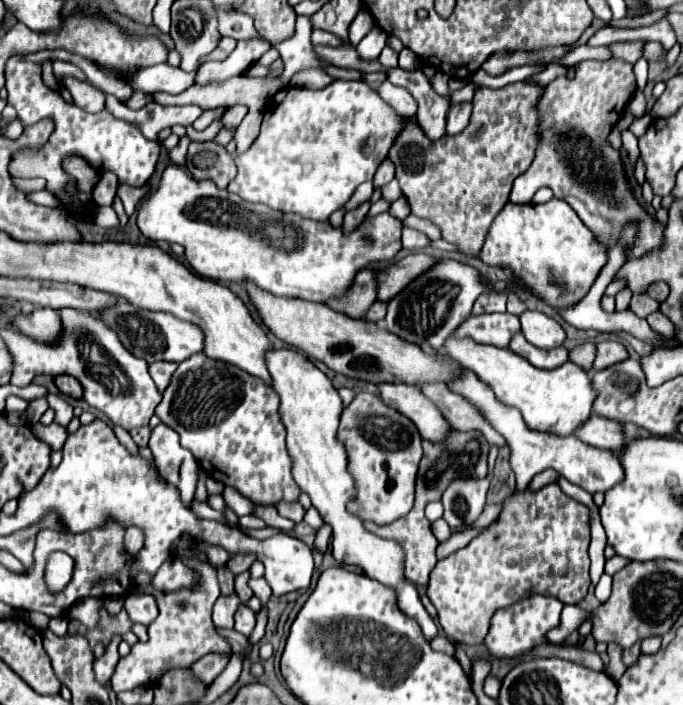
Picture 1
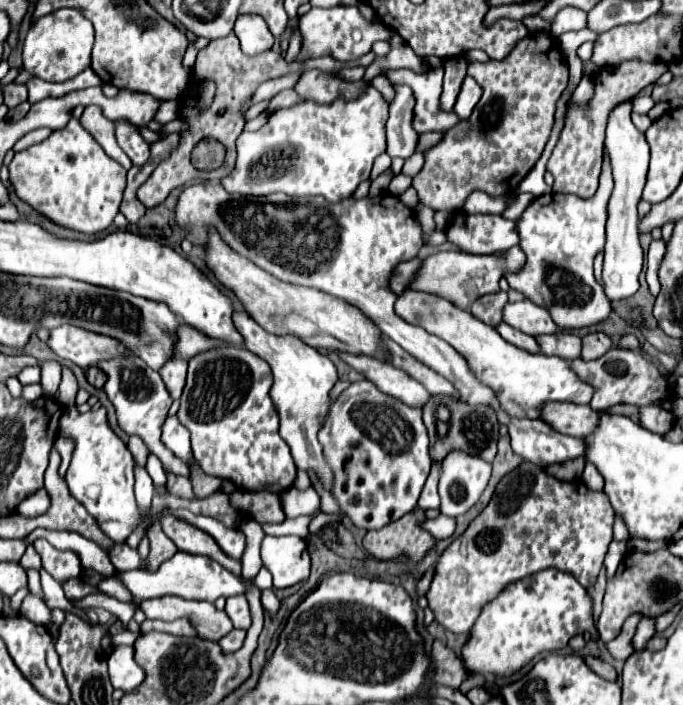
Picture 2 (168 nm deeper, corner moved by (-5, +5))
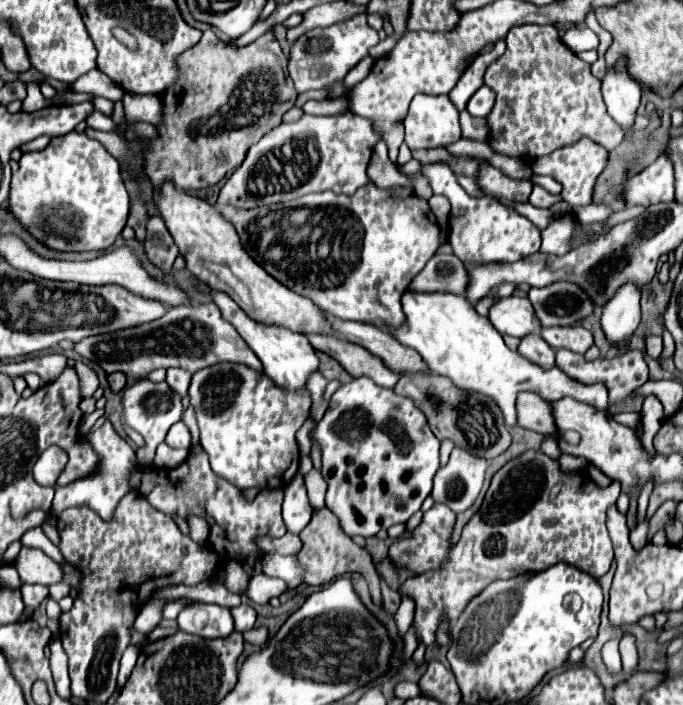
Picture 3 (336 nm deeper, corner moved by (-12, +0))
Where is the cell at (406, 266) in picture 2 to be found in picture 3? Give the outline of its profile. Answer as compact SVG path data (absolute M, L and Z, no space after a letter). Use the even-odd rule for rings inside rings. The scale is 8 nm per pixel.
M436 253L430 263L414 277L410 289L416 291L452 291L466 293L468 269L456 255Z

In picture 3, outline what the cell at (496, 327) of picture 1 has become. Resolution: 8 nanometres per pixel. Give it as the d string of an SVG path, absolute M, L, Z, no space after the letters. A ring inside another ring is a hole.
M530 333L528 337L524 337L520 341L518 353L526 359L530 359L532 363L540 365L542 369L552 369L554 367L554 349L548 347L548 343L544 343L544 339L540 339L540 333Z

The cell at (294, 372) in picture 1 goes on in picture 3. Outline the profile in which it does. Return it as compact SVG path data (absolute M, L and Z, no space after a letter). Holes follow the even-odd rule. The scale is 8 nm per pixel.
M216 291L212 293L214 303L218 305L218 309L222 311L222 317L234 325L234 329L240 333L240 337L248 343L248 347L256 353L256 357L262 361L264 365L264 373L280 387L288 387L288 389L298 389L306 385L306 379L310 373L318 371L318 357L316 351L310 347L308 339L302 333L294 333L286 327L278 327L278 325L266 325L266 323L256 323L254 319L250 319L228 295Z

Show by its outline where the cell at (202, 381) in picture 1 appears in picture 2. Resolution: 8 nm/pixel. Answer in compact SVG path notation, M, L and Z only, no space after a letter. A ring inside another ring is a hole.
M219 346L199 352L189 360L187 384L183 388L177 418L191 432L193 456L206 474L231 480L237 488L247 488L249 492L279 486L279 490L267 490L277 494L293 486L297 468L293 464L289 446L285 446L285 440L279 436L279 416L269 398L271 384L273 376L269 364L245 348Z

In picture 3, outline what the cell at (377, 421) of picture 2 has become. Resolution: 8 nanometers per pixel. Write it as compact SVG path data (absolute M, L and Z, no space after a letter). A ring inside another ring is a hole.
M368 377L352 379L330 397L328 409L316 423L312 435L320 445L322 477L328 483L326 507L338 517L342 531L350 537L374 537L380 529L406 523L432 491L432 479L440 467L440 441L430 431L424 413L412 401L396 395L392 389L378 387Z

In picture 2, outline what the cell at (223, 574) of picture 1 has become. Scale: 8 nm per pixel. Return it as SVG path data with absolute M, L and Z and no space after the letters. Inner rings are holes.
M243 594L227 598L225 612L227 612L227 616L231 618L231 622L233 622L233 626L235 626L235 628L249 630L249 626L251 626L251 612L249 612L247 598L245 598Z

